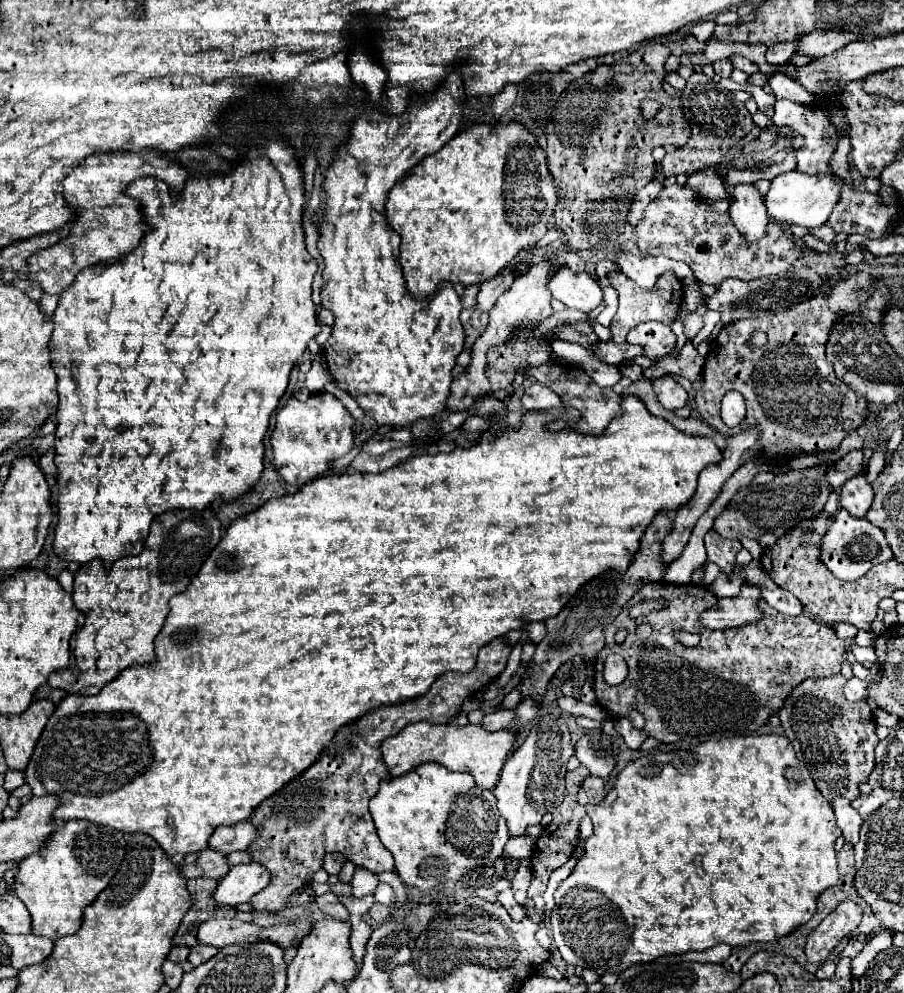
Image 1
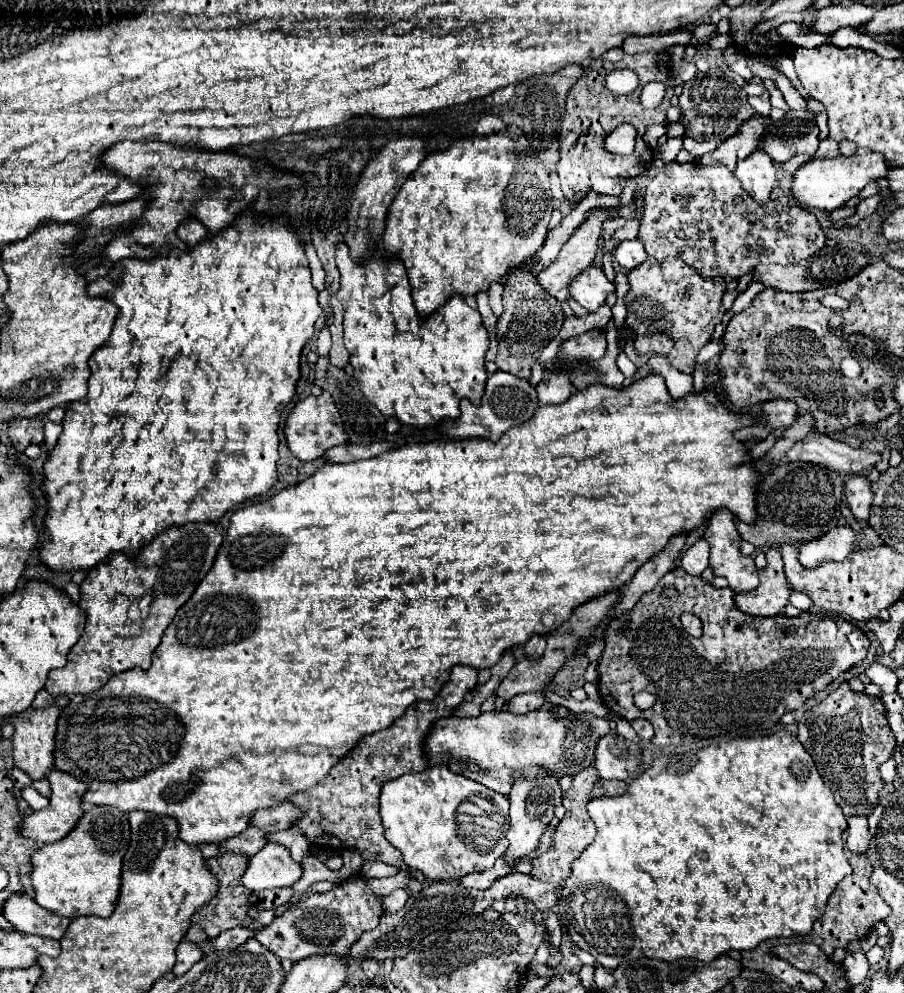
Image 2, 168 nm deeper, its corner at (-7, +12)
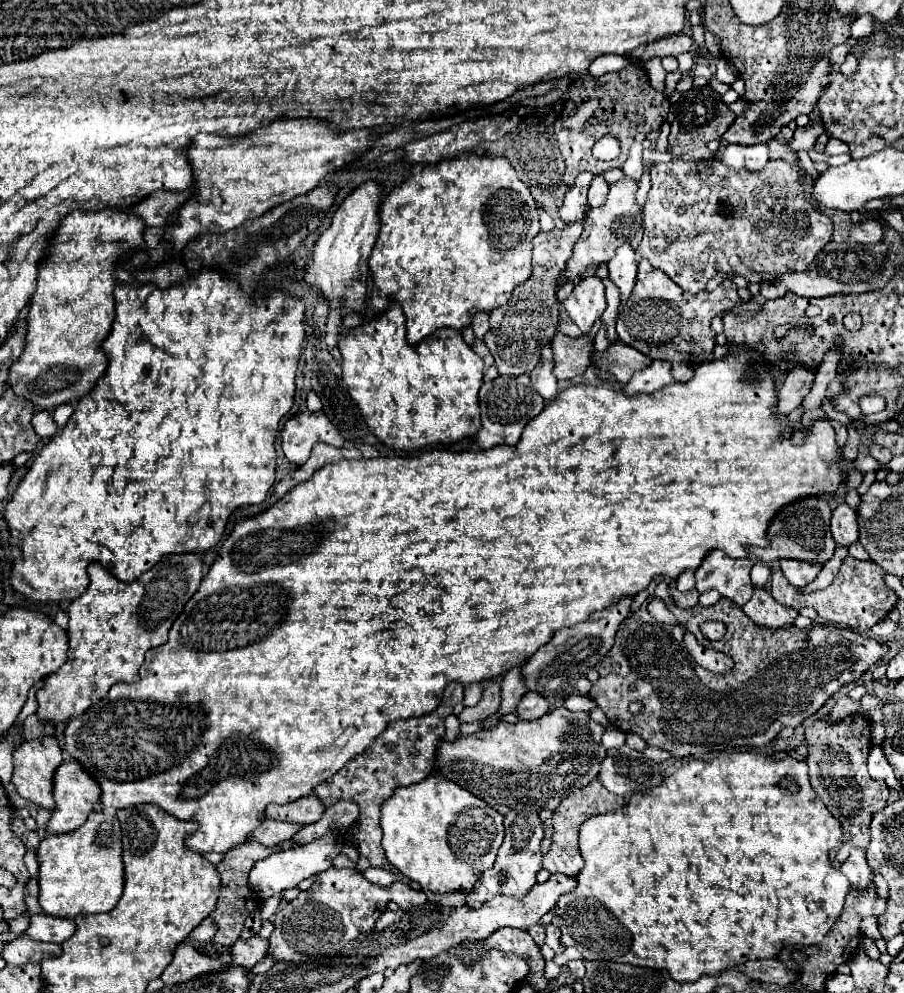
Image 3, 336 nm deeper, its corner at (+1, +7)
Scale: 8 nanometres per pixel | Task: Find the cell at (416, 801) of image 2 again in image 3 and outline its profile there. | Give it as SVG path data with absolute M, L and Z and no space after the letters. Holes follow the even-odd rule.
M431 773L427 779L399 787L395 793L381 803L381 829L383 849L387 859L411 881L419 883L421 889L433 893L449 893L467 889L471 891L483 871L491 869L497 859L497 849L503 843L503 815L491 805L469 793L467 789L443 779L439 773Z

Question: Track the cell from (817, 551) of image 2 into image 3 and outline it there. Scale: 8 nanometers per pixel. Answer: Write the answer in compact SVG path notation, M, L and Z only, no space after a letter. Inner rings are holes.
M783 559L781 561L781 571L787 577L787 581L795 587L805 587L809 585L821 571L823 565L819 563L805 563L805 561L795 561L795 559Z

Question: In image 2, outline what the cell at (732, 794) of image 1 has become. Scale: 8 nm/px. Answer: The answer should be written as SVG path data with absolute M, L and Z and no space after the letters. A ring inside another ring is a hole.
M779 732L763 738L735 738L724 741L721 745L711 744L695 752L689 760L663 756L655 760L647 772L633 780L623 796L595 798L587 804L587 810L597 826L597 838L583 852L583 856L573 862L573 874L563 886L563 898L557 906L557 916L563 926L567 926L571 940L593 954L595 960L607 970L615 970L625 960L637 958L653 958L665 962L695 958L701 962L711 962L715 960L715 956L723 956L731 950L753 950L759 942L769 938L809 934L813 922L825 912L827 900L837 884L851 874L851 866L841 840L841 834L847 828L847 818L835 804L831 790L821 780L803 744L795 734L789 732Z

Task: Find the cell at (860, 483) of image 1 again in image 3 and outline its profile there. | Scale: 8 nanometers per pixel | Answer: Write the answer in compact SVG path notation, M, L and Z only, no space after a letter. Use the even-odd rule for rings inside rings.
M841 503L833 511L833 517L831 517L831 535L843 547L849 547L853 541L857 541L857 537L859 537L857 511L853 507L849 507L847 503Z

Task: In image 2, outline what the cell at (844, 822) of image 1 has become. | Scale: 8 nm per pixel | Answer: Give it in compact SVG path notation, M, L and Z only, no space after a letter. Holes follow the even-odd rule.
M849 816L849 836L847 836L847 848L851 854L867 854L871 834L867 830L867 818L865 816Z

